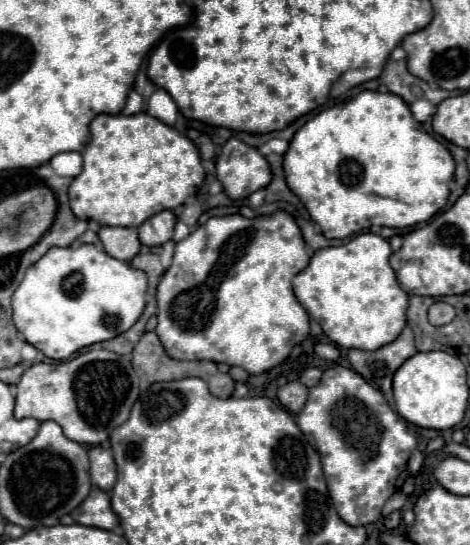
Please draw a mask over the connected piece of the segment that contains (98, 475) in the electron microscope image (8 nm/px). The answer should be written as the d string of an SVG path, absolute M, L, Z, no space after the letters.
M95 446L89 450L91 480L101 490L111 490L115 484L115 458L109 448Z

